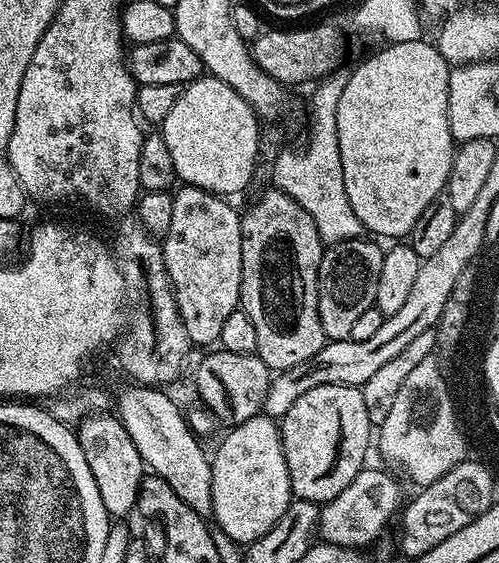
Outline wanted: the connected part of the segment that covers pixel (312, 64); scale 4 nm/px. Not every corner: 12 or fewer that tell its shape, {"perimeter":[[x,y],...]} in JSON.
{"perimeter":[[337,28],[262,31],[253,61],[283,86],[338,71]]}

